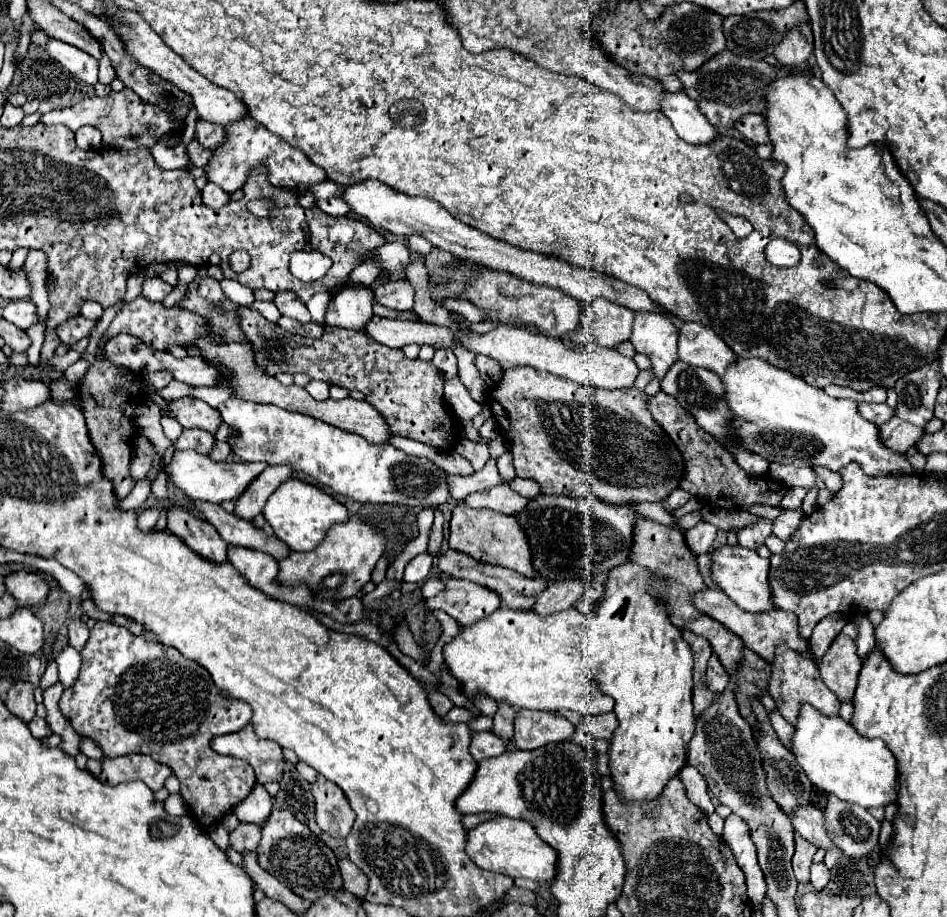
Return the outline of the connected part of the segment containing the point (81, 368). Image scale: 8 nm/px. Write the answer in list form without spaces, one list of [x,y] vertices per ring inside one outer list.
[[[79,360],[79,362],[75,362],[73,366],[69,366],[69,368],[63,372],[63,376],[65,376],[65,380],[69,380],[71,384],[79,384],[79,380],[85,376],[87,370],[89,370],[89,362],[87,362],[87,360]]]

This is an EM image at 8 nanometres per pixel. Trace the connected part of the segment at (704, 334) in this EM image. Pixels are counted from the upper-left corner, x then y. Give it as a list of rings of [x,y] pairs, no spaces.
[[[699,322],[681,324],[677,354],[681,362],[707,368],[719,376],[727,370],[727,364],[735,360],[735,354],[731,354],[731,348],[727,348],[727,344],[711,328]]]

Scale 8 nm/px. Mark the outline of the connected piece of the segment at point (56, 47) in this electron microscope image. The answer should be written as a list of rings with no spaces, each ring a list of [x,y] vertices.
[[[49,40],[47,52],[57,62],[61,62],[61,66],[65,66],[73,76],[77,76],[81,82],[85,84],[97,82],[97,60],[93,56],[87,56],[87,52],[71,44],[63,44],[59,40]]]

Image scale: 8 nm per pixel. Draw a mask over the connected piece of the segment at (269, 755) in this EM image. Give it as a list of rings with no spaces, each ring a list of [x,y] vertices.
[[[247,724],[235,734],[225,734],[225,736],[215,736],[211,740],[211,748],[219,754],[235,756],[245,762],[249,762],[255,770],[257,782],[267,784],[279,780],[279,774],[283,774],[283,754],[281,746],[273,740],[261,740],[253,724]]]

